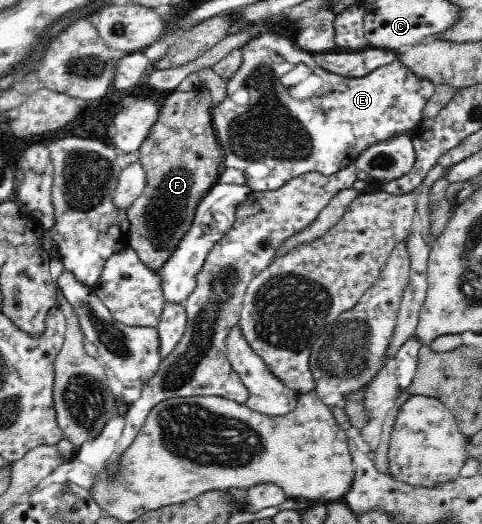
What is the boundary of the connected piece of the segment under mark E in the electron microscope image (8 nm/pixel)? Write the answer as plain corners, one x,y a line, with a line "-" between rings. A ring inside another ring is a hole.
267,32
248,40
240,51
242,63
238,71
225,81
225,96
218,103
213,103
210,115
215,138
223,153
224,167
239,169
253,191
274,191
287,179
302,172
336,173
352,164
362,151
376,142
410,133
413,128
418,130
424,107
434,93
433,83
415,77
398,58
364,77
346,78
316,65
314,53
298,49
292,36
-
300,63
306,71
302,71
302,75
294,75
298,83
290,83
290,87
286,87
290,71

